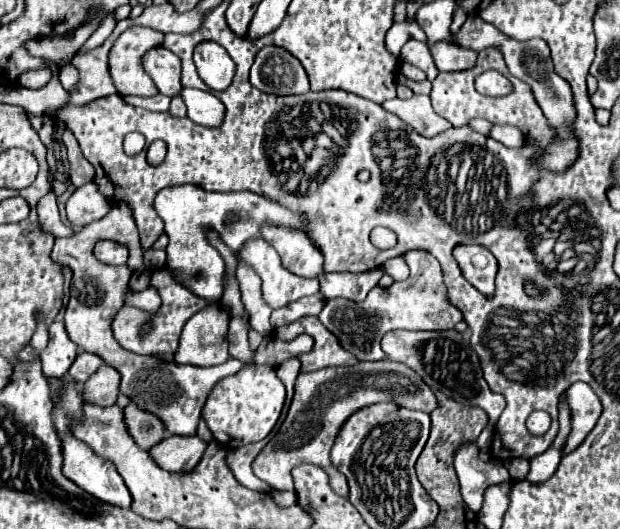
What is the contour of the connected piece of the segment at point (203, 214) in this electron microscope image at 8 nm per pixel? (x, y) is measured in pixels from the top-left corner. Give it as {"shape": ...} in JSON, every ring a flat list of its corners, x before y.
{"shape":[[185,184,185,186,171,186,163,188,157,198,155,198,155,210,159,216,165,220,165,232,169,236,169,246,167,246,167,268,172,270,176,279,181,282,195,295,206,300,218,301,223,294,223,273,225,264,217,248,209,244,207,232,215,230,219,238,231,248,231,250,241,250,241,246,247,244,247,240,261,238,261,228,265,224,269,226,283,226,283,228,305,228,307,222,301,220,301,216,279,202,271,202,255,192,203,192,197,186]]}

